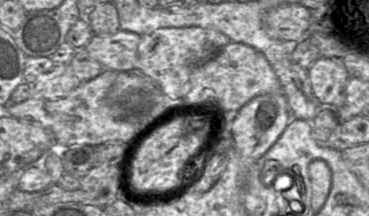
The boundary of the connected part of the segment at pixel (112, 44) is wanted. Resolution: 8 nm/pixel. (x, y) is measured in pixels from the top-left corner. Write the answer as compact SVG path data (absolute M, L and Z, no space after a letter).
M120 29L111 34L93 35L85 49L105 69L125 72L137 68L140 40L141 35Z

